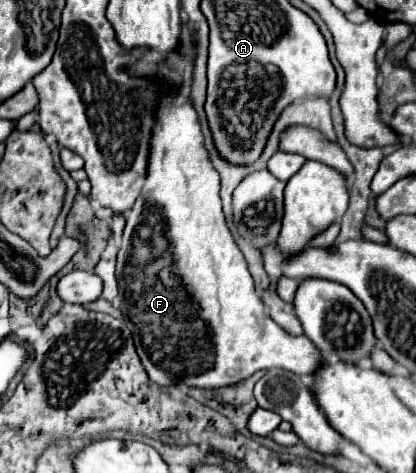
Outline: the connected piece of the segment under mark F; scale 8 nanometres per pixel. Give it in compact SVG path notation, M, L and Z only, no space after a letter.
M170 93L158 107L158 125L150 141L148 177L142 187L140 213L126 217L122 247L116 259L120 309L132 331L138 355L150 379L158 385L178 381L188 387L216 389L238 383L260 369L286 369L296 375L314 375L322 367L322 355L304 335L292 337L266 313L256 295L244 255L232 239L220 203L220 177L208 161L204 137L188 93Z

